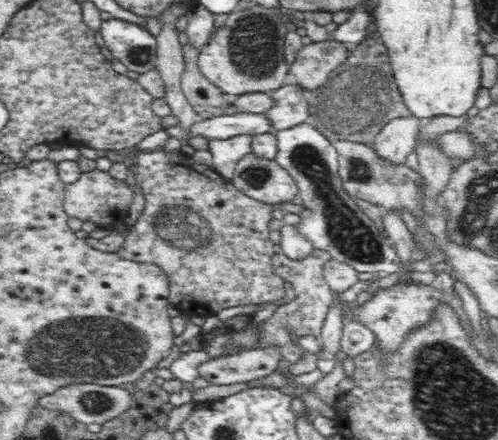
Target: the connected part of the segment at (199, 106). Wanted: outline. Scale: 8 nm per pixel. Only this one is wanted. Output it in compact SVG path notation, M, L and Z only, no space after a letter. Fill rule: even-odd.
M190 44L183 45L184 71L181 75L183 92L199 119L210 119L226 114L228 101L211 81L200 71L198 56L201 50Z

